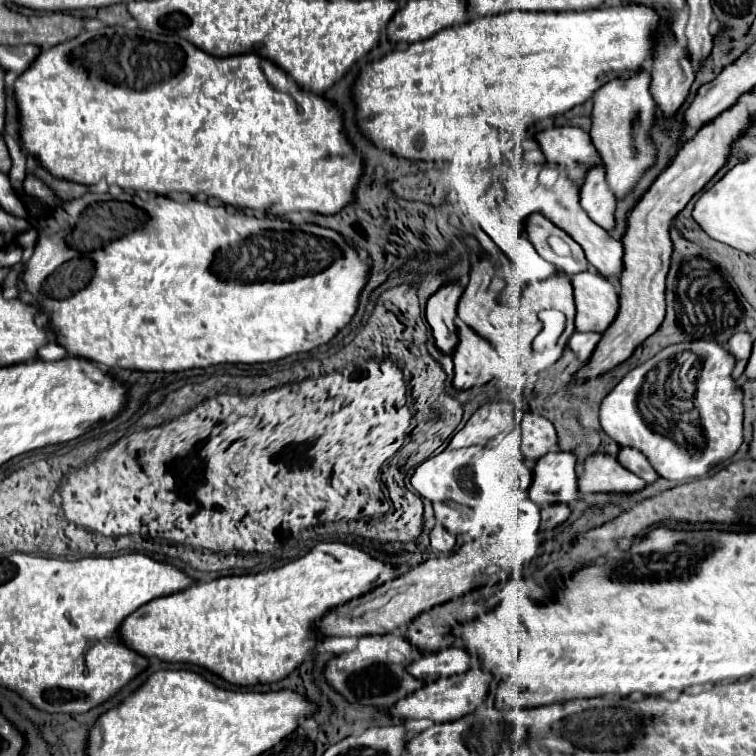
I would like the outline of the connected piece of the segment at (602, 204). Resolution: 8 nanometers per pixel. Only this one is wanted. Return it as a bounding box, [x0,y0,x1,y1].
[580,168,616,232]

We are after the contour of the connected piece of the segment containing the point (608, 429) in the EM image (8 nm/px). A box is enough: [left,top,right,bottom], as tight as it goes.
[600,332,754,482]

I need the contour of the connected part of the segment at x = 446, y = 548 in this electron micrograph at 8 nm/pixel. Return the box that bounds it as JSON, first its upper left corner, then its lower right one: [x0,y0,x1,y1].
[430,524,456,552]

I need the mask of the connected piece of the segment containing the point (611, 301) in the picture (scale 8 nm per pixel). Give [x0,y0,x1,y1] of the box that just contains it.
[570,272,618,332]

